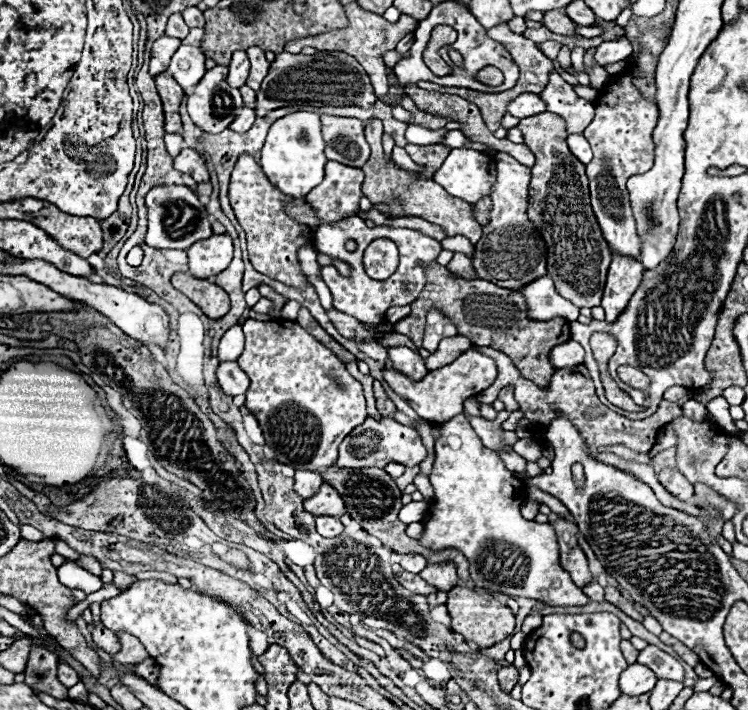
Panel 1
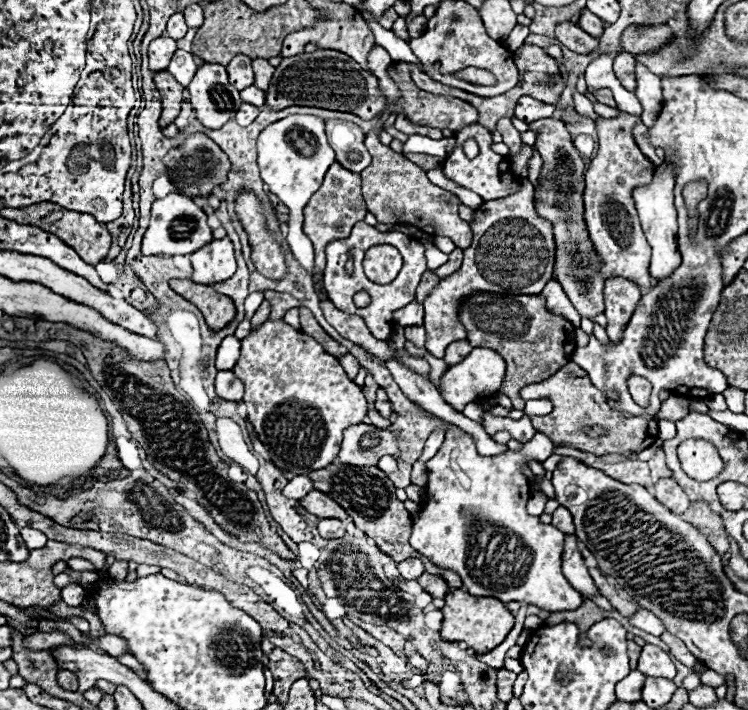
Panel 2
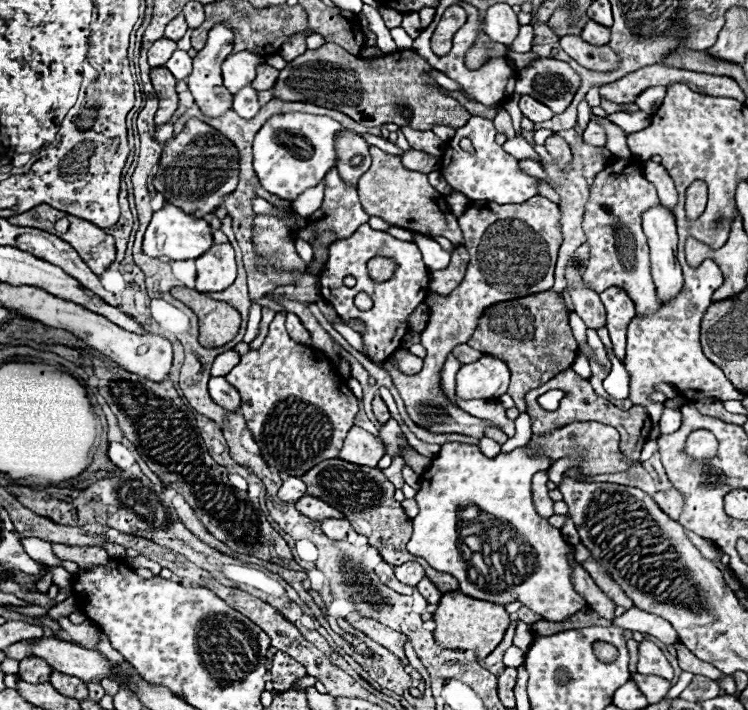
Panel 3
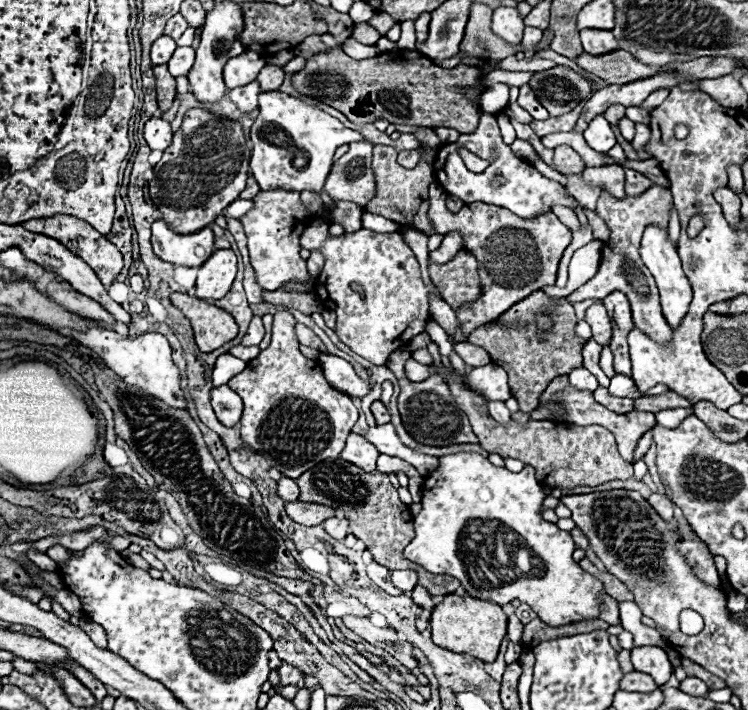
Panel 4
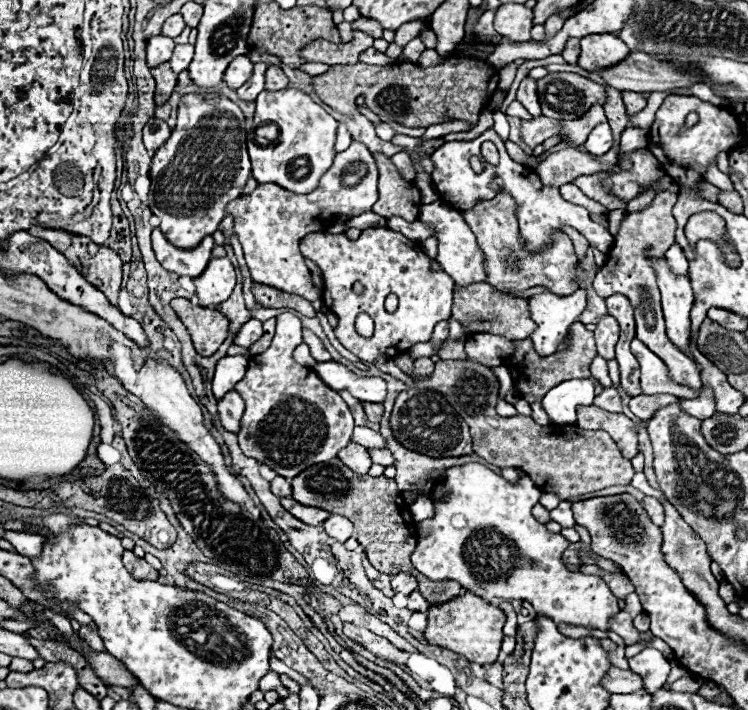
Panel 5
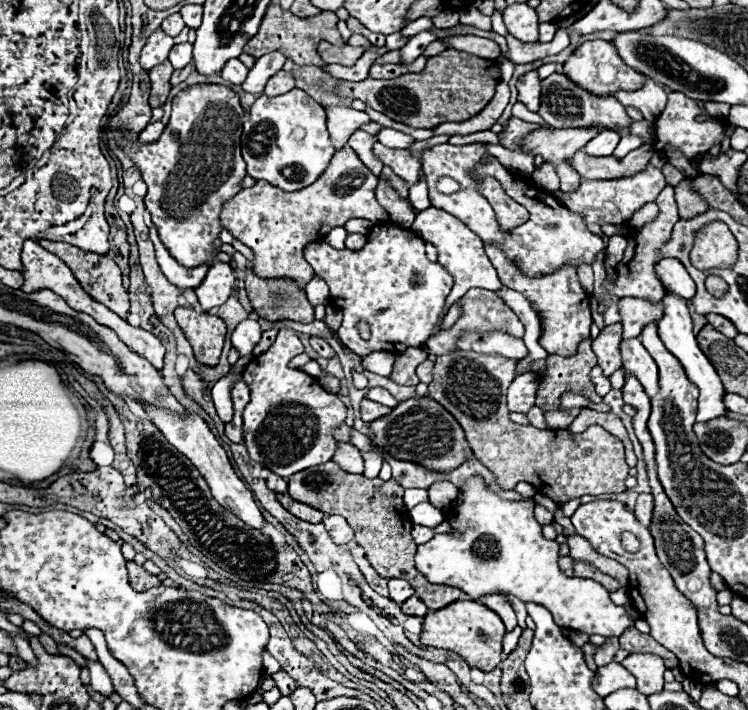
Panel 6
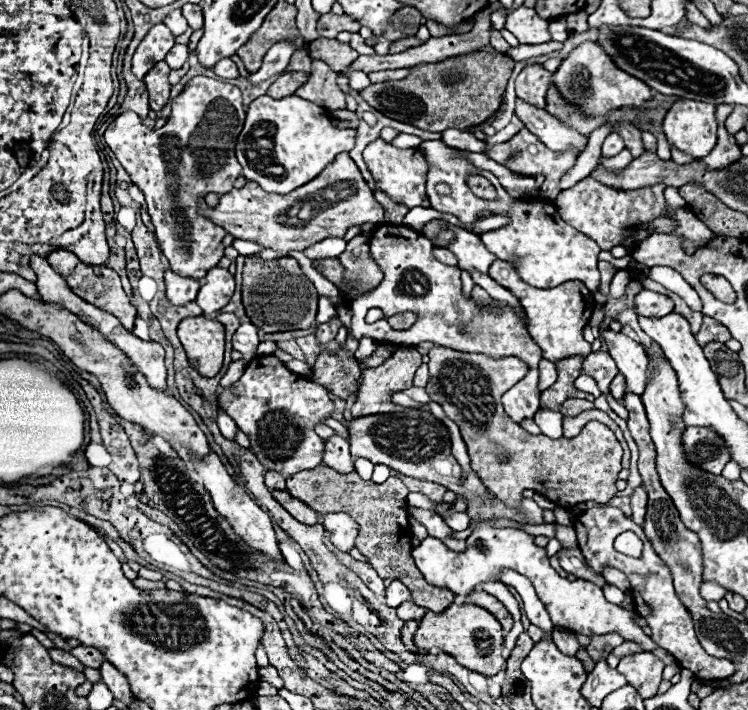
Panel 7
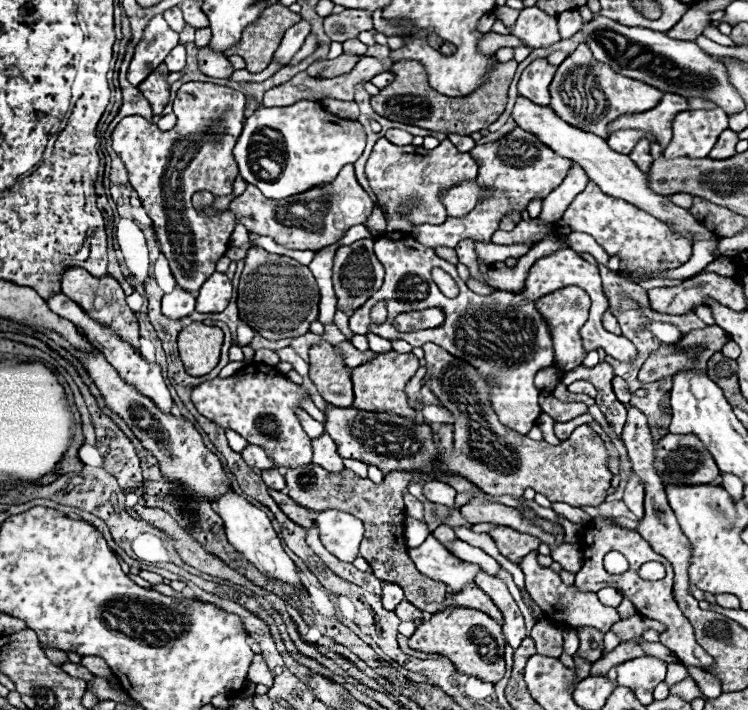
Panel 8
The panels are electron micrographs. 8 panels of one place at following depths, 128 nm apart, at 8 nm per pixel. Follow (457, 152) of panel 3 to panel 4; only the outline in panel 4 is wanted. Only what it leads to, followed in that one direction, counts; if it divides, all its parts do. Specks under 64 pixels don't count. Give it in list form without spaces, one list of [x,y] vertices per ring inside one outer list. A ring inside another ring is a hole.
[[[486,112],[480,114],[480,124],[478,124],[478,128],[472,134],[460,134],[458,142],[446,144],[438,152],[436,162],[434,162],[434,174],[436,174],[436,180],[442,184],[442,188],[448,194],[458,196],[462,202],[466,202],[466,204],[484,202],[486,204],[504,206],[504,208],[512,210],[514,214],[518,214],[522,218],[532,218],[532,216],[544,214],[554,204],[564,204],[564,206],[574,208],[572,198],[568,196],[568,192],[558,182],[544,178],[534,166],[530,166],[528,162],[522,162],[520,158],[514,156],[510,146],[502,142],[496,116],[494,114],[486,114]],[[460,146],[468,148],[470,152],[478,154],[484,160],[490,160],[490,166],[482,174],[470,172],[464,166],[464,162],[462,162],[462,158],[458,154]]]

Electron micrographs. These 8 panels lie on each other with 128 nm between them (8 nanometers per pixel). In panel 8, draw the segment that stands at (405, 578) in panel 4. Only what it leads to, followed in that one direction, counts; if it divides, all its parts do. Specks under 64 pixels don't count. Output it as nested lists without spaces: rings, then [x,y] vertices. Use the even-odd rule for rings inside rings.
[[[384,584],[382,604],[386,610],[394,610],[402,600],[404,600],[404,590],[398,584]]]

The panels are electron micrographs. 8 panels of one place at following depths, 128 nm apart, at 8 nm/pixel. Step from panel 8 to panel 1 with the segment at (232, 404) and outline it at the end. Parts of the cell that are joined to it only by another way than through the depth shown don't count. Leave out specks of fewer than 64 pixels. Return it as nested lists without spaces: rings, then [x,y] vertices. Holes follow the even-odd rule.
[[[248,318],[242,328],[246,336],[246,348],[238,358],[238,364],[250,378],[246,408],[258,418],[264,430],[266,444],[276,452],[276,460],[294,466],[296,470],[322,470],[334,466],[340,442],[346,438],[346,434],[350,434],[352,428],[366,420],[366,398],[362,392],[362,384],[348,374],[346,366],[332,354],[332,350],[322,346],[322,342],[318,342],[296,322],[260,322]]]

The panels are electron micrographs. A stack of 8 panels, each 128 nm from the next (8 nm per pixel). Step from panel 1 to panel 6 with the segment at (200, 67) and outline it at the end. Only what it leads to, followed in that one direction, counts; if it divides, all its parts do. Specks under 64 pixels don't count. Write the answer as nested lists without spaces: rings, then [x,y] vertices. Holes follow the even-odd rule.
[[[190,42],[176,44],[176,46],[170,50],[170,58],[168,58],[168,60],[172,62],[172,66],[174,66],[176,70],[184,68],[186,64],[192,62],[192,44],[190,44]]]

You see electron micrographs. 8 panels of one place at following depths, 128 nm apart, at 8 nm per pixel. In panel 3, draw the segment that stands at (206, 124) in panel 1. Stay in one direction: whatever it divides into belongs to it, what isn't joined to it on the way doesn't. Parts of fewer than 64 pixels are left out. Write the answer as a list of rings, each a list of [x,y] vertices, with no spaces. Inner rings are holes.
[[[218,24],[210,30],[208,34],[208,42],[206,46],[194,56],[194,70],[192,74],[188,76],[188,88],[190,92],[194,94],[196,98],[196,104],[198,108],[202,110],[202,114],[210,116],[210,118],[218,118],[222,114],[226,114],[230,108],[232,108],[232,100],[234,100],[234,94],[230,94],[224,84],[222,84],[222,74],[220,74],[220,64],[226,60],[226,56],[230,54],[232,50],[232,42],[234,42],[234,34],[228,26],[224,24]]]

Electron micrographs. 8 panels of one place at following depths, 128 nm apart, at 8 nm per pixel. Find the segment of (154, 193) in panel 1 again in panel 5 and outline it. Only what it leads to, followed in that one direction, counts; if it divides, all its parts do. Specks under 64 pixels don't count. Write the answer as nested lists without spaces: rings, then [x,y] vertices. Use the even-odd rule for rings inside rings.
[[[154,228],[152,230],[152,248],[156,252],[158,262],[168,272],[174,272],[178,276],[196,278],[198,274],[202,274],[202,270],[206,268],[206,262],[210,262],[210,258],[212,258],[214,240],[212,240],[212,236],[206,236],[198,246],[194,246],[190,250],[182,250],[182,248],[176,248],[174,244],[170,244],[164,238],[160,228]]]

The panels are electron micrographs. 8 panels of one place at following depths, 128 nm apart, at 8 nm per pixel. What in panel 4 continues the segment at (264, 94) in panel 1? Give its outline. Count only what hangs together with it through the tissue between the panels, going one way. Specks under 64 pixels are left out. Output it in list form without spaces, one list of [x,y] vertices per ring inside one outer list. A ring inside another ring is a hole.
[[[330,48],[308,58],[304,68],[292,76],[292,86],[300,94],[340,110],[354,124],[388,120],[418,128],[446,126],[460,134],[470,134],[476,130],[482,110],[464,98],[458,88],[478,84],[480,78],[482,74],[476,66],[458,64],[456,68],[440,68],[418,50],[392,50],[374,58],[354,60],[342,48]]]

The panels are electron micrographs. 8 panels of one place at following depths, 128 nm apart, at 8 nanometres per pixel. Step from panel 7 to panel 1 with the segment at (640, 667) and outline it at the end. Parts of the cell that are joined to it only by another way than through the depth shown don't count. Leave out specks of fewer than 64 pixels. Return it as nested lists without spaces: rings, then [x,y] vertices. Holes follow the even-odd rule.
[[[646,646],[640,652],[638,662],[640,664],[646,664],[650,670],[654,670],[654,674],[660,680],[676,680],[676,682],[682,682],[684,676],[686,676],[682,664],[674,656],[666,654],[664,650],[660,650],[656,646]]]

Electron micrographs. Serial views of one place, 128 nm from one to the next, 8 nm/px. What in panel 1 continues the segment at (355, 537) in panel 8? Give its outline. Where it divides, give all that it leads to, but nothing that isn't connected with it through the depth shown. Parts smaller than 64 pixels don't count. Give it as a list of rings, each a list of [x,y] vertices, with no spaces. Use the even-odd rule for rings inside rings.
[[[316,516],[316,530],[318,534],[322,534],[324,538],[334,538],[338,534],[342,534],[344,526],[338,518],[334,516]]]

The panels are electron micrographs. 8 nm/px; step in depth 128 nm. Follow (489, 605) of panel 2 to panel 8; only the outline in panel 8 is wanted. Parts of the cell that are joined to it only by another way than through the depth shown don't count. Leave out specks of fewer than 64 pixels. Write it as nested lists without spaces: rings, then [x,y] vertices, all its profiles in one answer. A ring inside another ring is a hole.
[[[452,608],[432,614],[430,620],[422,622],[410,638],[410,648],[418,652],[434,652],[448,656],[460,674],[476,676],[486,682],[498,682],[504,676],[504,638],[502,626],[480,610]]]

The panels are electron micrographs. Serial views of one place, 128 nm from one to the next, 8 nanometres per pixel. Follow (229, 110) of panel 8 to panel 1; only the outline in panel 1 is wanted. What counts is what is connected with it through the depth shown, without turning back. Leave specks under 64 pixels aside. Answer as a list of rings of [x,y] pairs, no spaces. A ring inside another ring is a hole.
[[[184,148],[176,158],[174,158],[174,168],[184,172],[184,174],[190,174],[196,182],[208,182],[208,168],[206,168],[206,162],[204,158],[192,150],[192,148]]]

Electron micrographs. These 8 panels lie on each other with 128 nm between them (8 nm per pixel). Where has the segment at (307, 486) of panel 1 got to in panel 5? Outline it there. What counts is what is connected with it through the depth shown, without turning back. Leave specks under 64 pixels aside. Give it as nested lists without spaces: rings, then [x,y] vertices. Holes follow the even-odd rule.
[[[276,476],[276,478],[272,480],[272,492],[274,492],[276,496],[280,496],[280,498],[288,498],[288,496],[292,496],[290,480],[286,480],[286,478],[282,478],[282,476]]]

